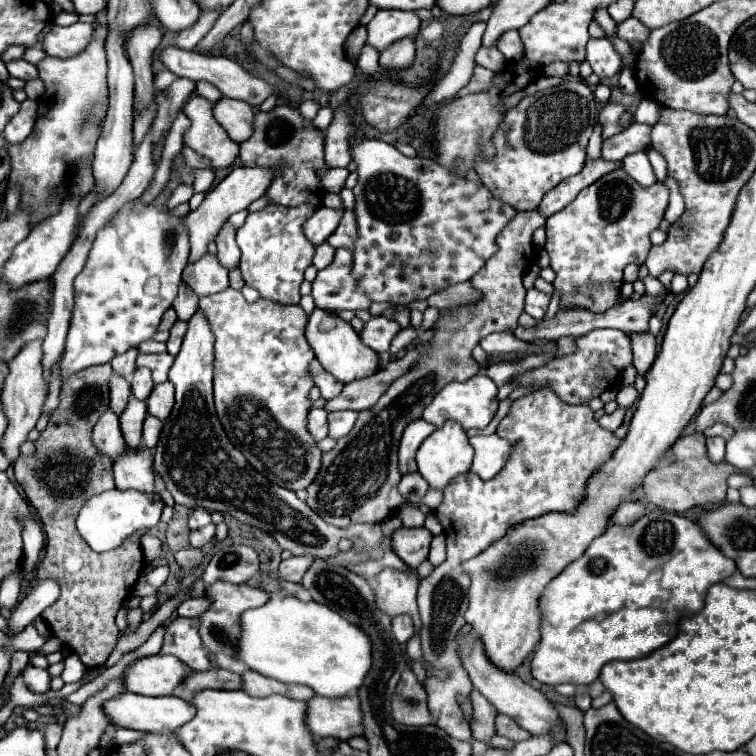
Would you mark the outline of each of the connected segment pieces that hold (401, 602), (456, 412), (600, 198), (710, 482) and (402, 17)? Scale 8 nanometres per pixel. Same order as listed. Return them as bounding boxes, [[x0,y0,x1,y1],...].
[[374,568,422,634],[422,374,498,430],[544,170,670,312],[644,434,736,512],[368,10,420,52]]

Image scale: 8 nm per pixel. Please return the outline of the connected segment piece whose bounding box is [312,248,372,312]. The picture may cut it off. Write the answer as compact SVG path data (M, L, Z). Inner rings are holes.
M338 248L334 262L318 272L312 282L312 296L318 308L340 312L340 310L368 310L370 298L366 292L358 292L356 278L352 276L352 252Z

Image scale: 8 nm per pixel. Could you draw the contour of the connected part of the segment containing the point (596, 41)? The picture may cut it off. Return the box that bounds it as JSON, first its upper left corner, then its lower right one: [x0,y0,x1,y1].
[586,38,622,78]

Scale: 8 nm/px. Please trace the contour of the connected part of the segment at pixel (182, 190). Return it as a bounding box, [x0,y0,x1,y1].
[166,184,194,208]

